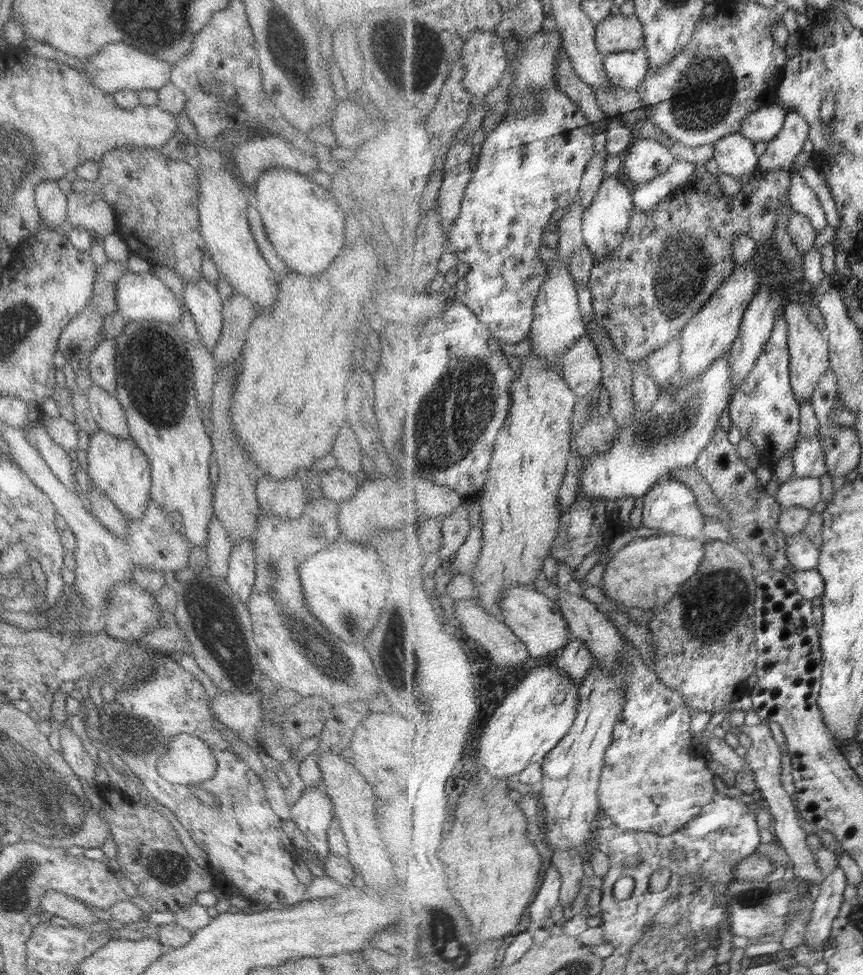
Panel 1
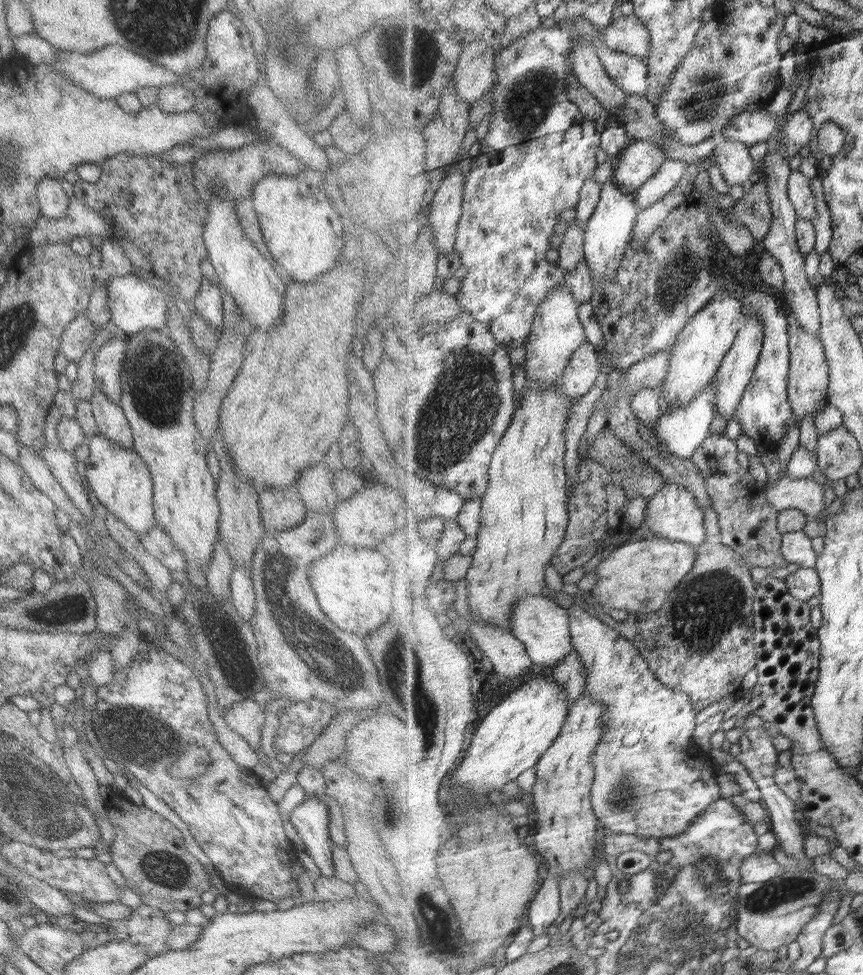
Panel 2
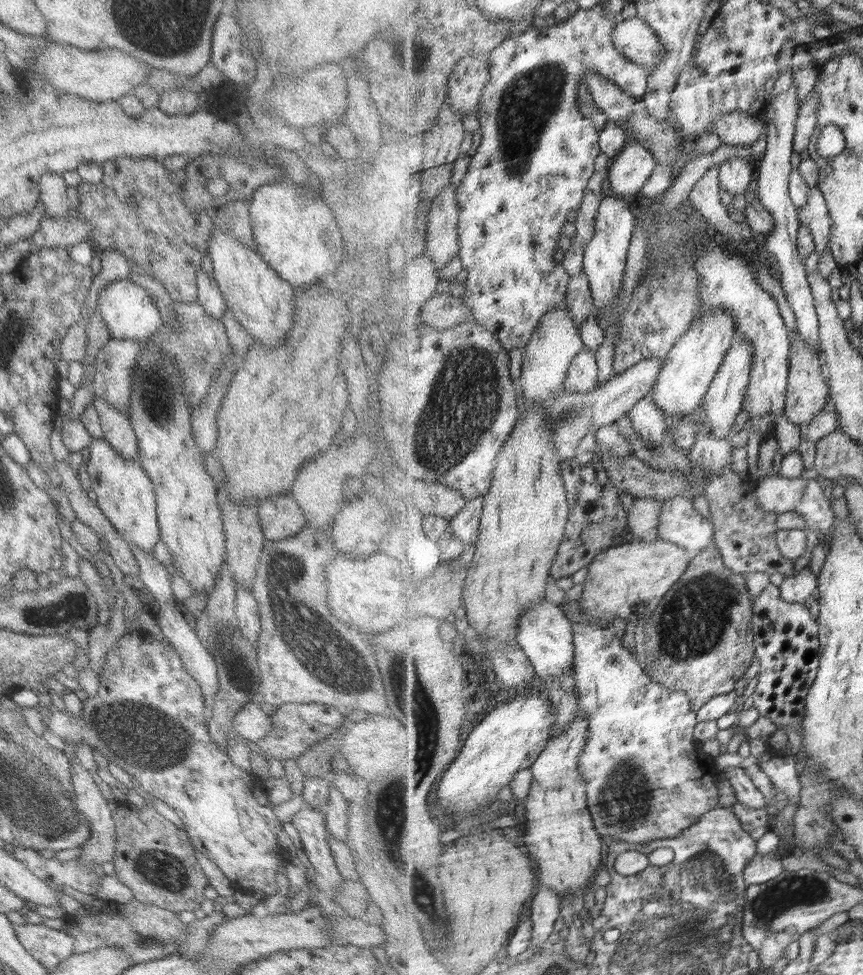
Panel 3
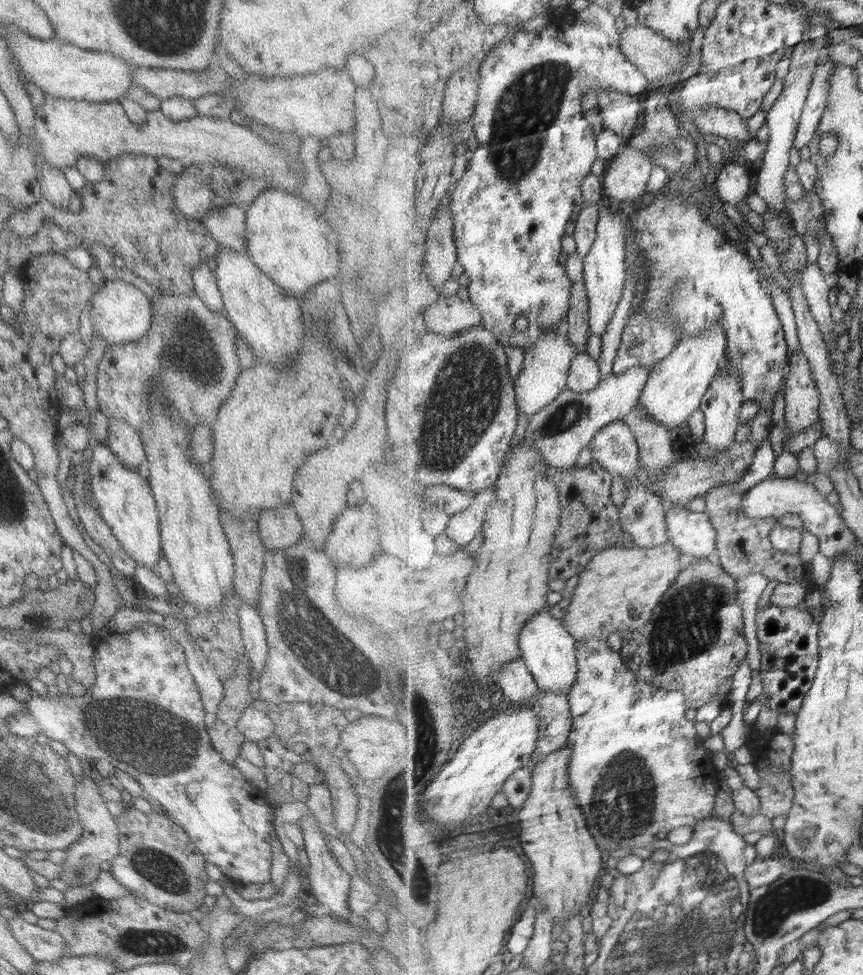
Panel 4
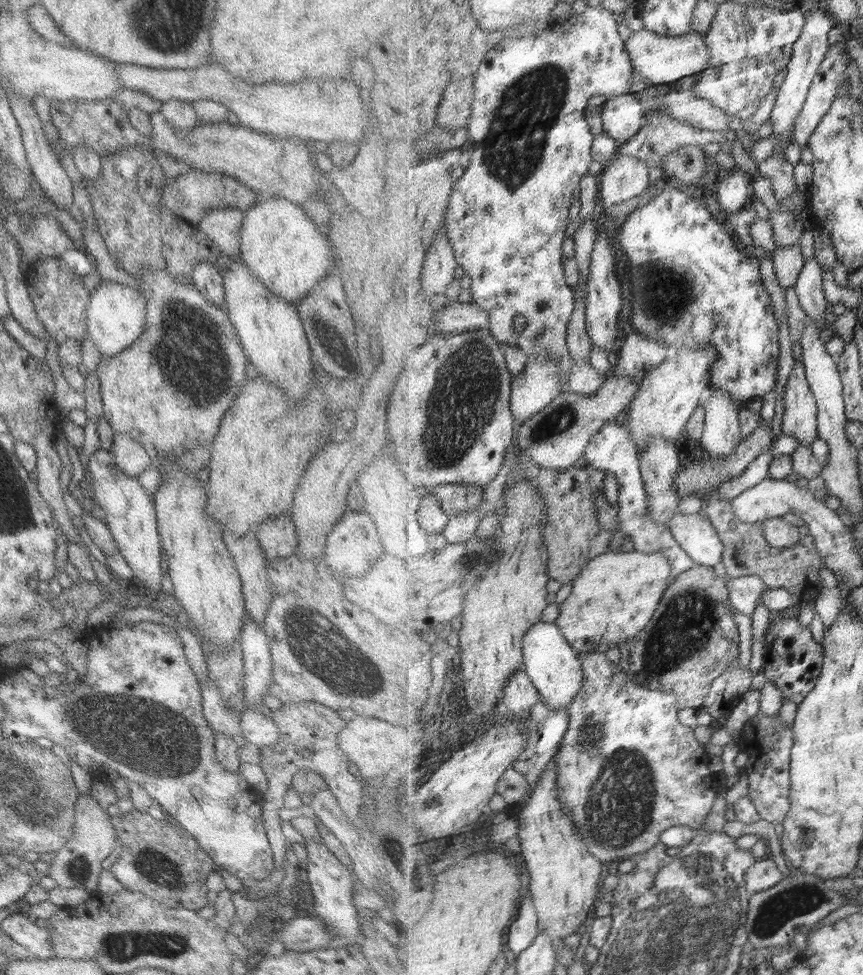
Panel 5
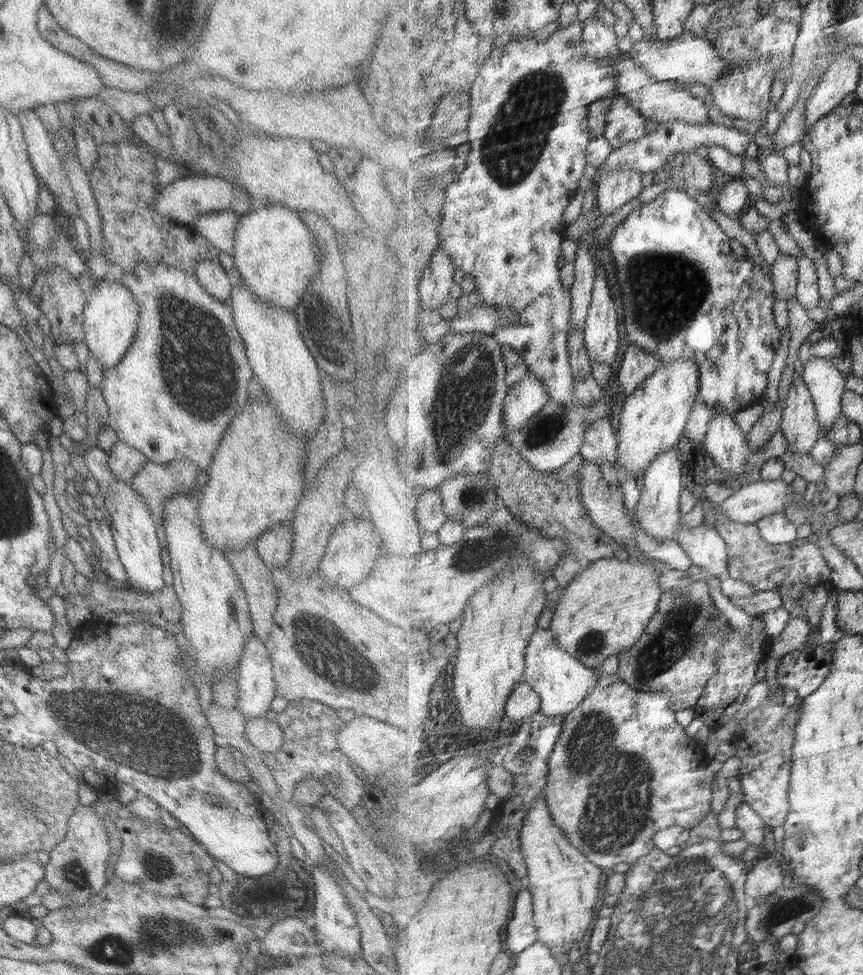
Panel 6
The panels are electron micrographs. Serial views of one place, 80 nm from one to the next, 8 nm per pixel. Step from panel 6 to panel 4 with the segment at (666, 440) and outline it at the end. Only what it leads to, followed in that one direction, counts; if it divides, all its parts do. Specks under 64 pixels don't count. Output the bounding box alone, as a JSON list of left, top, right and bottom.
[638,322,727,430]

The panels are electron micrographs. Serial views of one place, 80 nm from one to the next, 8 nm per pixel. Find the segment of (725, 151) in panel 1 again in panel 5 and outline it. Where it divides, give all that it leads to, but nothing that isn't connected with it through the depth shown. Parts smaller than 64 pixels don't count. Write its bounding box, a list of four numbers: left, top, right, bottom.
[716,168,752,214]

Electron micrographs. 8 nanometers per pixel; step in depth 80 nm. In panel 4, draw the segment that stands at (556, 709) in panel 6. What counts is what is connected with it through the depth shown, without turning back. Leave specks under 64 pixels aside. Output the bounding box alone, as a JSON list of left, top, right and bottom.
[520,607,580,692]

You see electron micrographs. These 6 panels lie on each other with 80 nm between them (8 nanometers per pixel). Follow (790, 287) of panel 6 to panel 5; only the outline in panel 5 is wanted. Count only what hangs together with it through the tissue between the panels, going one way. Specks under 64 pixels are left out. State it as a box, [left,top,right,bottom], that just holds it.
[773,244,805,289]

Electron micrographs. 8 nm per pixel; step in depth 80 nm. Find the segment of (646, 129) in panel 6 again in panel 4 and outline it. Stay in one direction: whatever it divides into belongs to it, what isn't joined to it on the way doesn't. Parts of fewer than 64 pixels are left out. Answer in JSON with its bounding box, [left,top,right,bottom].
[598,88,645,140]

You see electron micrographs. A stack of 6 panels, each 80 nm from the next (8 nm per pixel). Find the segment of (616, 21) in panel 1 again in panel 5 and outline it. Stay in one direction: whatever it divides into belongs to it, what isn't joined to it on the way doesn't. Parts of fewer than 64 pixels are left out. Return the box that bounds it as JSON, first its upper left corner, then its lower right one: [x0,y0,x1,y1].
[626,29,709,85]

